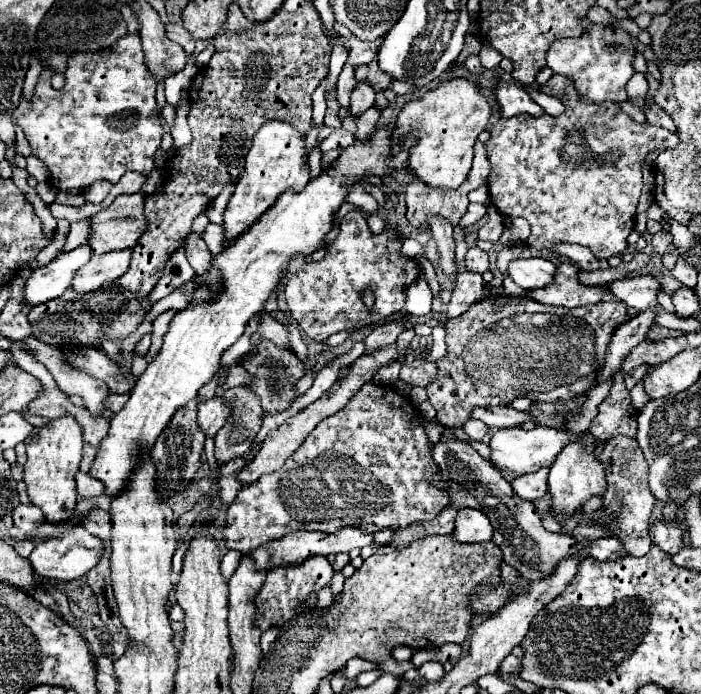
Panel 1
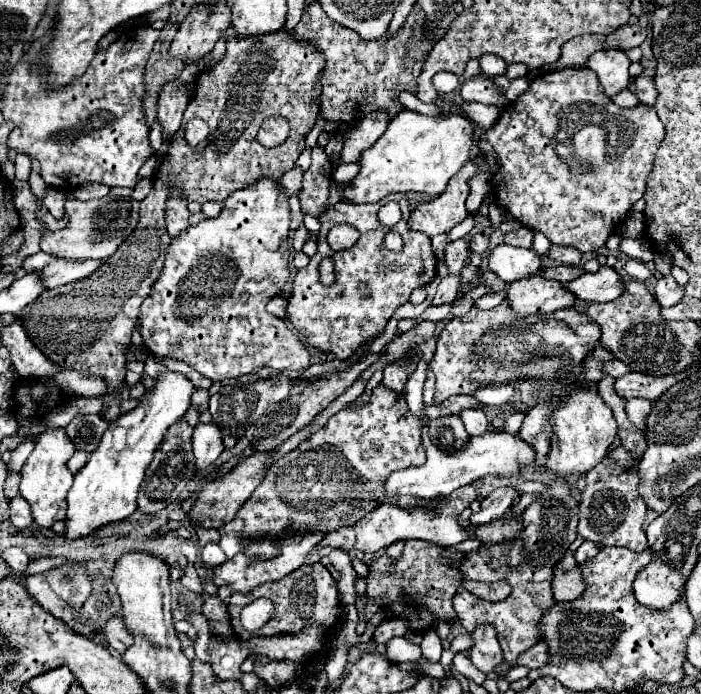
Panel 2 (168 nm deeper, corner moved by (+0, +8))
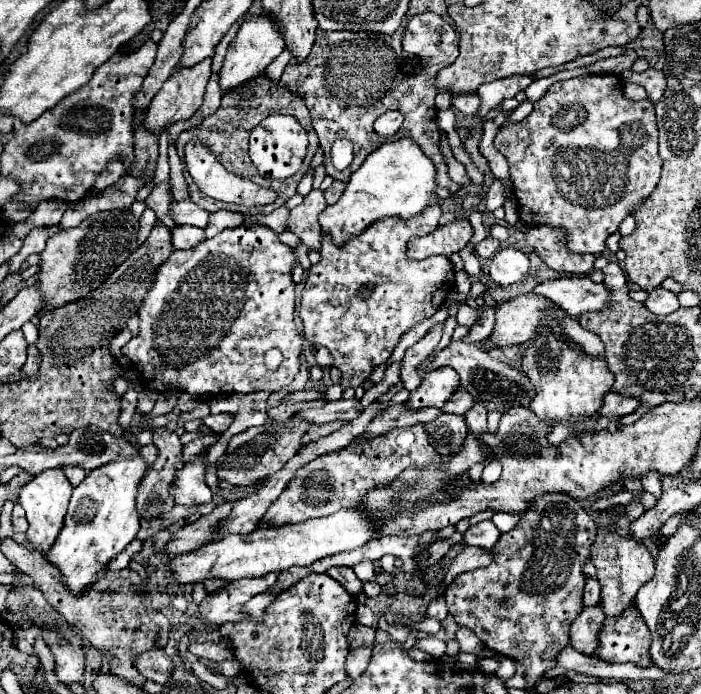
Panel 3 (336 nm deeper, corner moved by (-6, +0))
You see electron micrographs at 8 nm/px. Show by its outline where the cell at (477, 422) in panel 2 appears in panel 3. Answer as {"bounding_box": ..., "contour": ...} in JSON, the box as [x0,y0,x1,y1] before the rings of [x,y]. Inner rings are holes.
{"bounding_box":[465,402,487,434],"contour":[[[477,402],[471,410],[467,410],[465,422],[467,422],[467,426],[469,426],[471,432],[487,434],[487,410],[485,410],[485,406]]]}

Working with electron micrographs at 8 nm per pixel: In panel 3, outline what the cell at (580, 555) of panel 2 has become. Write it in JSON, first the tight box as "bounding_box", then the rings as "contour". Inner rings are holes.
{"bounding_box":[583,576,601,606],"contour":[[[585,576],[585,590],[583,590],[583,602],[587,602],[587,606],[593,606],[595,602],[599,602],[599,592],[601,592],[601,586],[597,582],[597,578],[589,578]]]}

